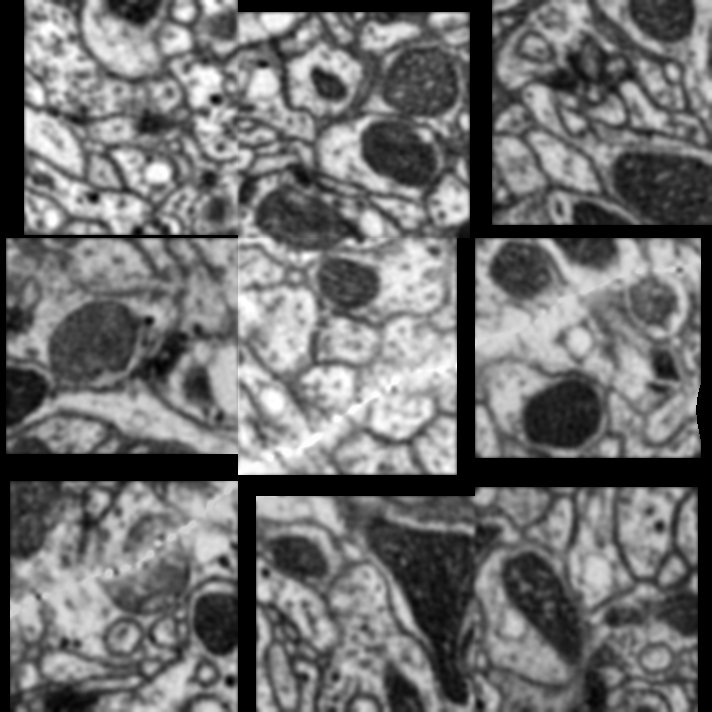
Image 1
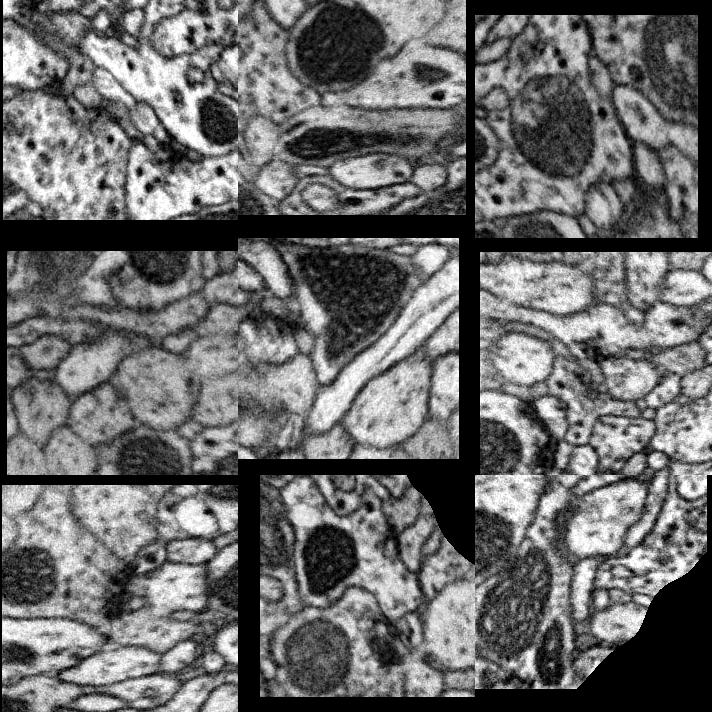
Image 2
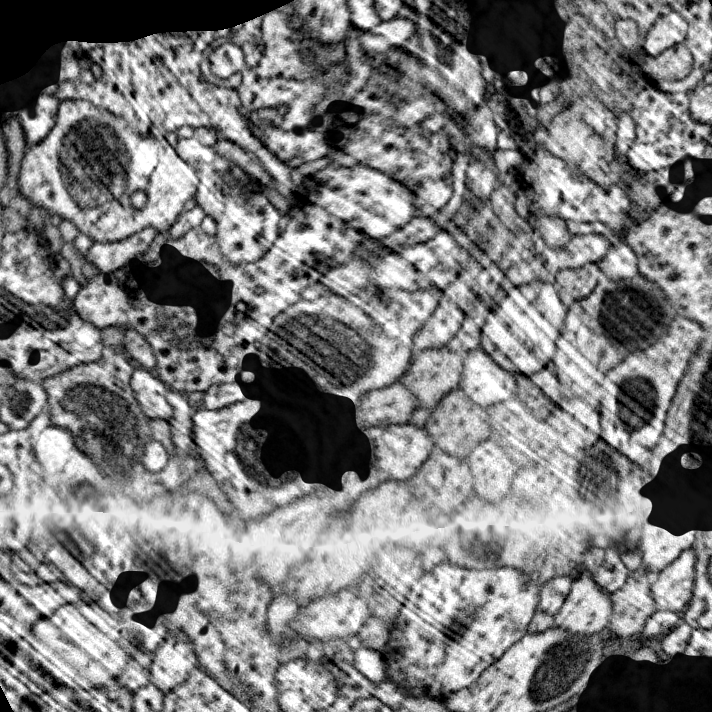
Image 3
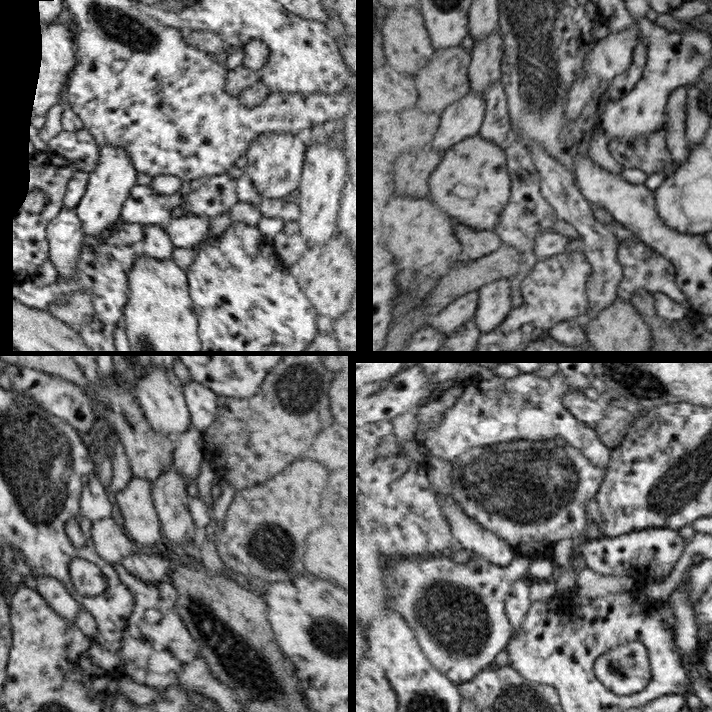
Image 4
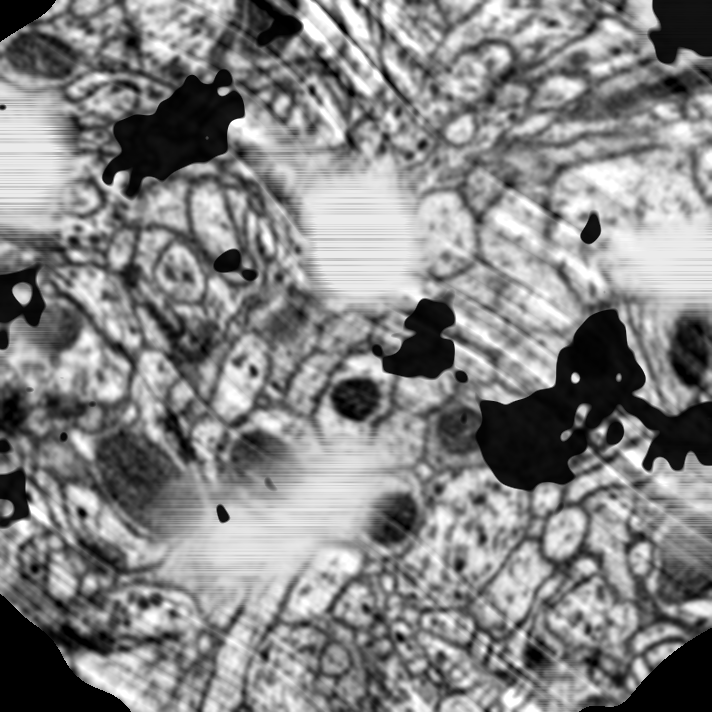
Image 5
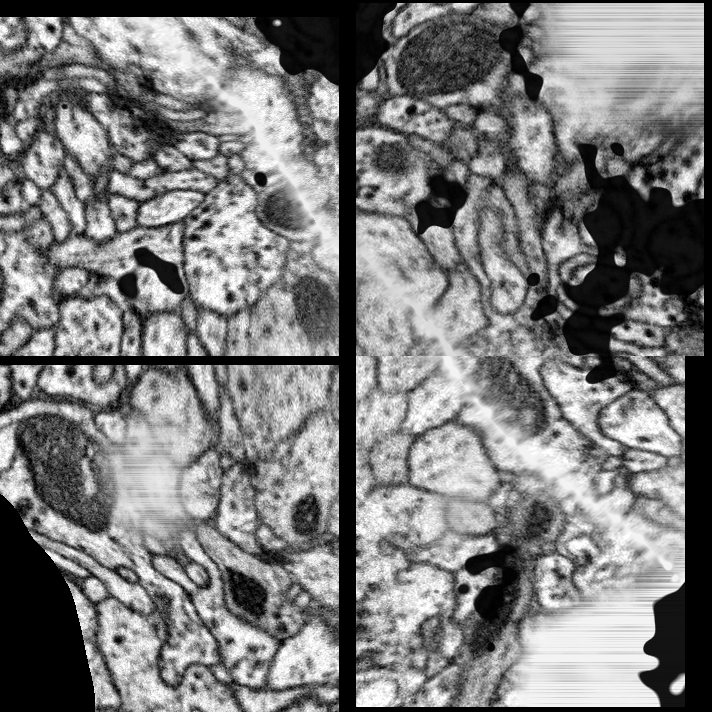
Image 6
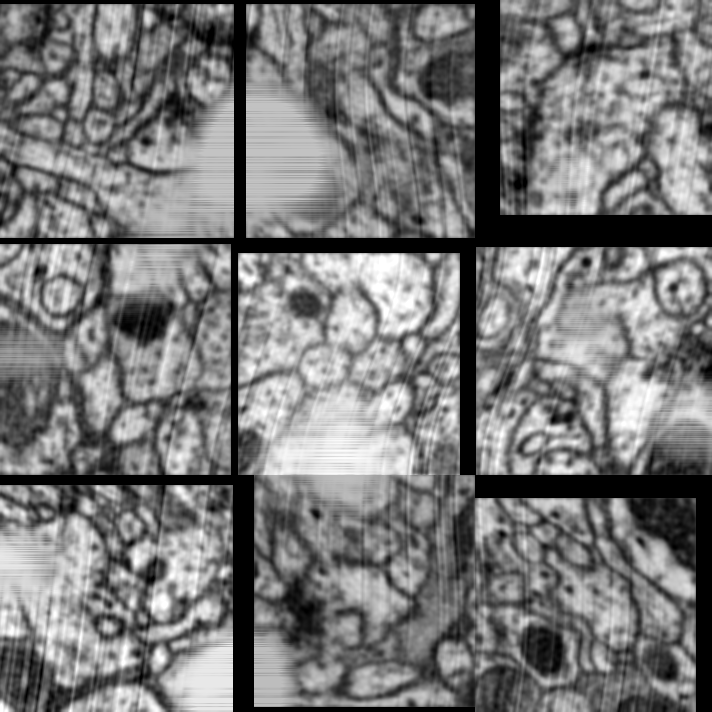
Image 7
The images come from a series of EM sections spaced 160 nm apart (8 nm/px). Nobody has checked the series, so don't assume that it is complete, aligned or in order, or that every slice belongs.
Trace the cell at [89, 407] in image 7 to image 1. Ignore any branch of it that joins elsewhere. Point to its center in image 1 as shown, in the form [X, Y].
[566, 166]

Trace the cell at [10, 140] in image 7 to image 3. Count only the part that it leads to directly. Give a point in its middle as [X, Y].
[545, 670]

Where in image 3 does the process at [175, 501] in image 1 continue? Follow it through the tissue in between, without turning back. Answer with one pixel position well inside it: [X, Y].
[218, 395]

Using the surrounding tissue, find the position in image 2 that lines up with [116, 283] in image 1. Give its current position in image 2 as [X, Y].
[560, 272]

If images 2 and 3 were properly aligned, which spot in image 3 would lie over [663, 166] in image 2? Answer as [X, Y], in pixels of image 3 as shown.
[169, 424]

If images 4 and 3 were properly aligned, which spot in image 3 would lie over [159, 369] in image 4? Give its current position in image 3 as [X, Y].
[540, 651]

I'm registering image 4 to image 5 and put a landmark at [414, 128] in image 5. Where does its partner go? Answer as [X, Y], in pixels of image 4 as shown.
[562, 221]

